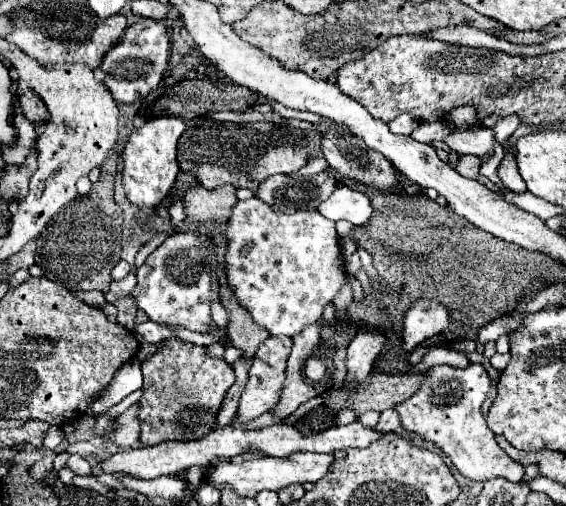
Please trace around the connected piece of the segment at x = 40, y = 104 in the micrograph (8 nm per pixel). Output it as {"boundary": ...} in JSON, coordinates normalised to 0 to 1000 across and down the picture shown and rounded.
{"boundary":[[[42,184],[32,192],[32,208],[39,223],[57,239],[57,243],[81,243],[85,239],[85,215],[78,200],[64,184]]]}

